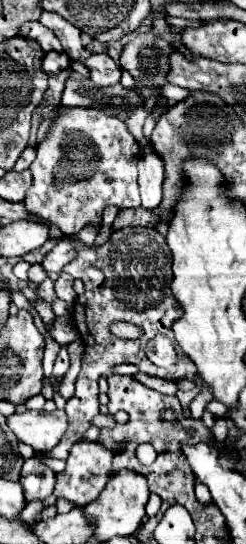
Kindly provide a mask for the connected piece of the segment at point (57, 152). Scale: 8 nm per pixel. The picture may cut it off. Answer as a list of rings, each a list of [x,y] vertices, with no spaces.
[[[59,106],[55,108],[55,112],[61,112],[61,120],[53,124],[53,132],[49,132],[49,140],[45,140],[45,144],[39,144],[37,158],[29,166],[33,184],[27,190],[25,208],[33,216],[39,216],[41,220],[57,224],[65,234],[77,234],[87,224],[99,226],[103,210],[107,206],[137,208],[141,204],[137,190],[137,162],[141,158],[141,148],[127,132],[125,122],[115,116],[107,116],[95,108]]]

